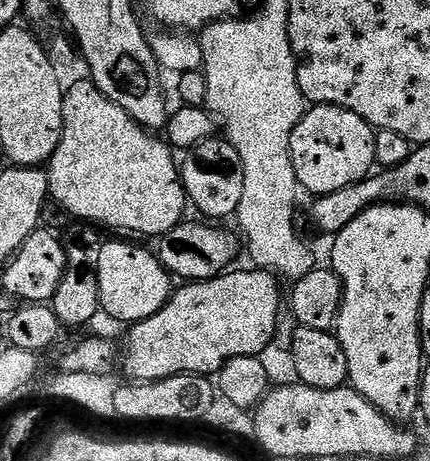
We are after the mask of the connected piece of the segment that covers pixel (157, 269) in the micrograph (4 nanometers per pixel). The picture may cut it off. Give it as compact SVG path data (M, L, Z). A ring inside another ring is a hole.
M107 243L100 249L99 255L97 251L95 268L97 281L101 285L99 305L102 314L119 323L130 325L145 321L171 300L173 276L165 270L154 250L146 251L131 243Z

